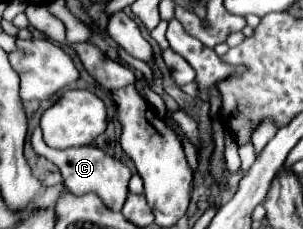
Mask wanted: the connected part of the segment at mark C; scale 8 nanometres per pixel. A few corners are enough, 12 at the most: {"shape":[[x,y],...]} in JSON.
{"shape":[[31,134],[37,154],[55,162],[69,192],[97,194],[121,212],[131,170],[97,146],[55,150]]}

